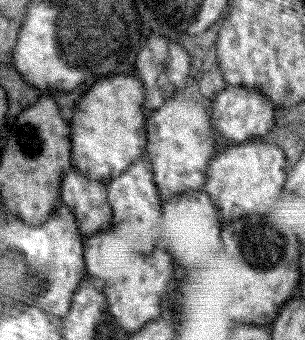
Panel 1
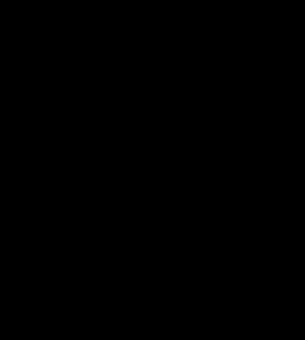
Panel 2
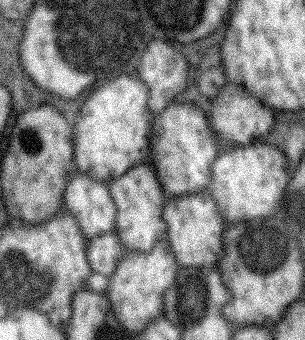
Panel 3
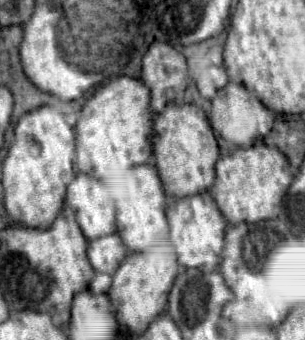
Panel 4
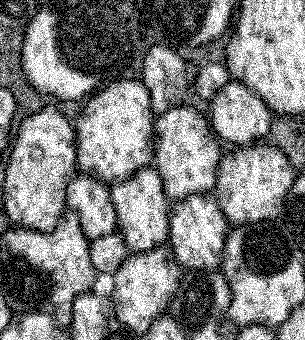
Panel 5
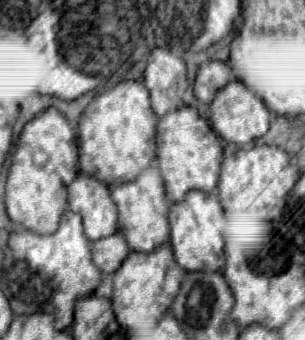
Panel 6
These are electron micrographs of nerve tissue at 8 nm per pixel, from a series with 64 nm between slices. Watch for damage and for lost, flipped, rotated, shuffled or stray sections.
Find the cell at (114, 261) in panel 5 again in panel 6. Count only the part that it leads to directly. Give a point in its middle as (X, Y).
(108, 253)

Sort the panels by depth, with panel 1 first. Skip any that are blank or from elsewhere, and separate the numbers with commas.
1, 3, 4, 5, 6

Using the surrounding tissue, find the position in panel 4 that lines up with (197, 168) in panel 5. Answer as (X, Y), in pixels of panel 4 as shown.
(197, 168)

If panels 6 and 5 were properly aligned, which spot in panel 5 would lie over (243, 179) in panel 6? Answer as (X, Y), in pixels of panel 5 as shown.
(243, 179)

